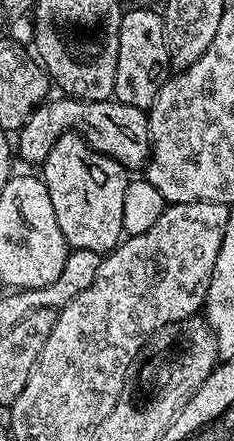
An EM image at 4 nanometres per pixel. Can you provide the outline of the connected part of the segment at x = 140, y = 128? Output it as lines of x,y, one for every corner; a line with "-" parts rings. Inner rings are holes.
59,96
56,102
44,102
33,112
33,116
29,116
29,120
17,134
18,157
20,154
27,162
42,164
47,159
49,148
53,148
55,141
68,132
82,134
97,152
117,160
131,172
142,171
151,157
151,123
148,111
114,100
80,102
78,98
66,96

